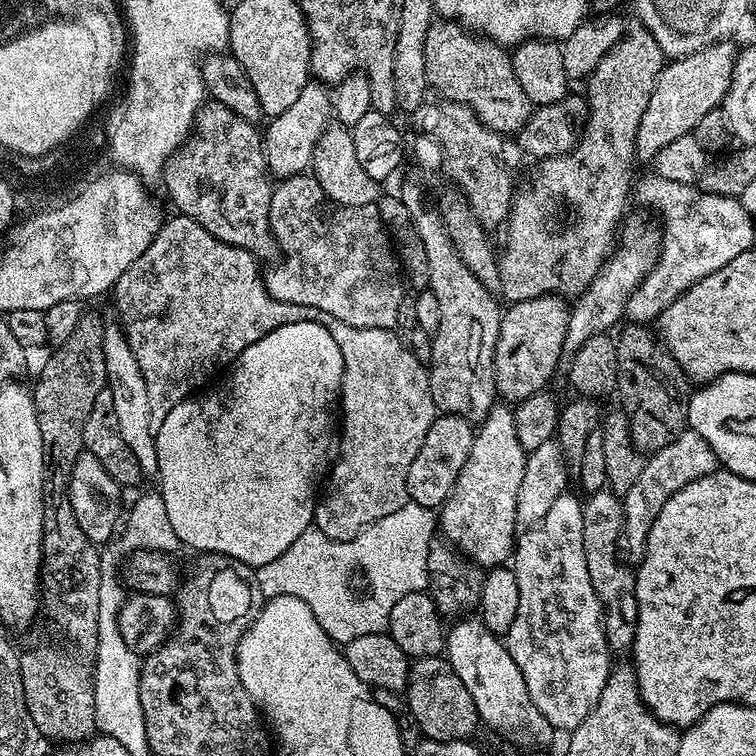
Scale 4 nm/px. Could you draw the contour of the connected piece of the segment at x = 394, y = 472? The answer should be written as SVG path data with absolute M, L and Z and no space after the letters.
M176 214L173 217L173 220L165 219L161 223L150 246L146 246L146 250L124 271L114 289L120 303L120 316L124 319L120 319L124 333L141 367L141 376L146 380L153 425L159 426L178 402L203 389L219 368L227 369L235 364L242 350L246 350L246 346L254 346L258 338L266 338L266 334L284 324L313 320L332 335L334 342L338 342L344 363L344 381L340 384L338 401L342 409L342 439L316 506L315 527L331 540L352 540L378 522L378 518L386 518L386 514L402 510L402 506L410 502L406 486L410 462L418 458L418 450L422 450L422 442L426 442L426 430L430 430L438 415L425 365L395 331L355 328L346 322L338 322L338 318L334 318L334 314L326 314L326 310L278 302L266 290L257 257L244 248L214 238L210 230L198 226L198 222L188 216Z

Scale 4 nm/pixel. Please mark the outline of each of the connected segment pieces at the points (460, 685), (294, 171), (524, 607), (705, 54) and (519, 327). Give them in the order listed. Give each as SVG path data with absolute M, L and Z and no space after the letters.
M443 655L422 656L411 665L406 689L406 708L409 713L412 711L417 726L429 740L471 741L476 727L481 727L482 724L474 706L474 698L470 698L470 690L466 690L462 678L454 674L452 665Z
M309 82L302 94L298 94L297 100L287 110L282 110L282 114L271 117L267 121L268 129L263 129L262 149L267 171L276 178L307 173L312 163L314 146L331 116L332 97L329 89L319 82Z
M560 495L540 524L527 529L515 541L514 555L510 560L511 570L518 578L518 615L514 617L514 626L510 626L506 633L508 653L514 662L518 662L522 678L526 678L526 690L530 690L530 698L556 730L571 730L582 723L598 702L610 671L604 617L600 611L598 594L594 594L594 586L590 586L590 574L586 570L583 529L584 505L581 497Z
M731 39L721 40L719 44L711 44L694 54L672 58L665 63L656 79L654 94L650 94L646 114L642 114L642 122L638 122L637 161L655 161L662 146L674 142L674 138L695 133L703 115L723 105L732 77L732 62L738 51L737 45L732 43Z
M554 294L517 300L509 303L506 311L500 317L500 333L496 343L496 390L505 401L515 402L530 398L530 394L538 394L549 387L556 367L562 364L562 342L566 342L566 326L568 325L569 307L564 306L565 301Z

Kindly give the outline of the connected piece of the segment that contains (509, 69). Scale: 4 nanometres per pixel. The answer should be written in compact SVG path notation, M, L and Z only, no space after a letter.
M436 18L430 30L426 30L424 53L429 89L437 92L437 97L453 100L474 110L476 117L490 130L516 134L532 117L534 105L530 98L526 98L526 90L522 90L518 78L514 78L512 57L501 45L477 38L459 24Z

